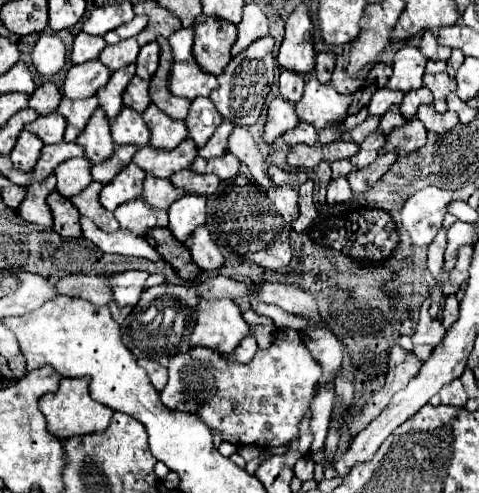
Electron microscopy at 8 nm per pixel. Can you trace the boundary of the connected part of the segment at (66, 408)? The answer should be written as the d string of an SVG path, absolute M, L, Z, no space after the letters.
M61 378L59 390L55 394L47 394L39 400L39 410L47 418L47 430L57 436L59 440L67 440L71 436L79 434L91 434L91 432L103 432L109 426L109 420L113 416L113 410L95 402L89 396L87 378Z

